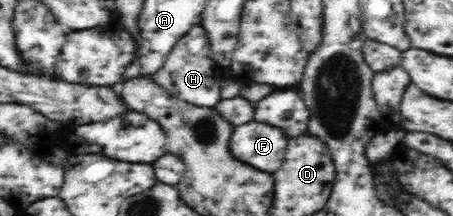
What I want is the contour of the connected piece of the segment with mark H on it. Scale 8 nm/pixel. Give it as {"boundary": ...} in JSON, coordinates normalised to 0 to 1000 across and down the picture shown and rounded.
{"boundary":[[[444,111],[424,120],[419,144],[391,190],[382,231],[369,250],[364,296],[351,333],[333,347],[320,343],[316,356],[342,375],[347,394],[366,407],[369,426],[382,444],[430,491],[466,500],[488,463],[483,370],[492,370],[492,352],[483,352],[483,296],[475,296],[457,144]]]}

